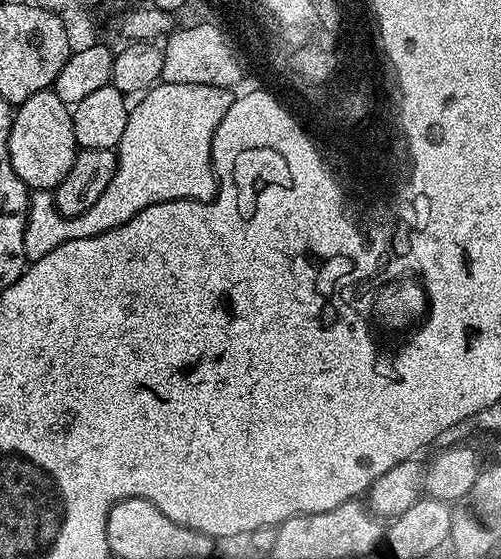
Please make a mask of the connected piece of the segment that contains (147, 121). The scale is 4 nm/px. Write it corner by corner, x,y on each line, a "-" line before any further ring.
163,81
155,83
139,98
138,104
130,107
128,125
124,125
124,137
117,145
118,168
116,177
108,184
108,189
100,193
96,205
84,209
79,215
61,215
54,204
53,191
30,191
30,208
26,214
24,229
24,253
27,260
33,261
52,253
68,241
84,237
96,237
108,233
136,217
144,209
157,203
167,203
177,199
194,199
198,203
209,203
218,194
218,181
214,178
214,134
228,113
232,95
225,87
213,87
202,84
168,84

